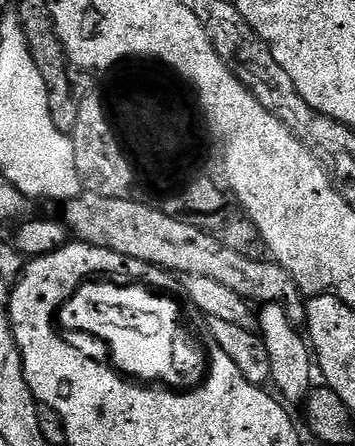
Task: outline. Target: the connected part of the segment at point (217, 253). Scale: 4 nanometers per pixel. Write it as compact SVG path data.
M85 191L64 204L63 222L82 243L99 249L111 249L111 253L123 253L123 257L135 257L135 261L150 263L183 277L215 277L215 281L227 285L227 289L235 289L235 293L254 304L281 303L288 297L291 280L277 263L264 258L248 259L243 253L235 253L235 249L227 249L227 245L216 234L208 235L193 223L184 223L157 207L148 207L135 200L133 197L103 197Z

